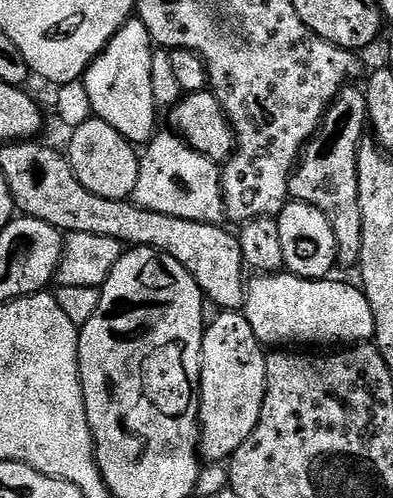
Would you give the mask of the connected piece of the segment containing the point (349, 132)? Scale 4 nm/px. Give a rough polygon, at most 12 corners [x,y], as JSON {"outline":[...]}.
{"outline":[[347,84],[290,175],[290,198],[336,232],[338,262],[364,244],[358,153],[366,91]]}

